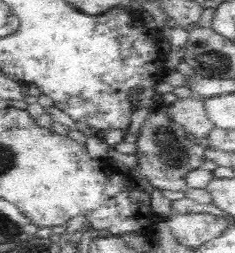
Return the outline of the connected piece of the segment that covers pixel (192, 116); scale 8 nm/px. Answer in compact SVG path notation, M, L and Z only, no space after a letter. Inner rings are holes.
M200 96L176 98L169 106L170 116L180 124L186 133L196 138L208 138L210 132L216 128L207 115L204 100Z

